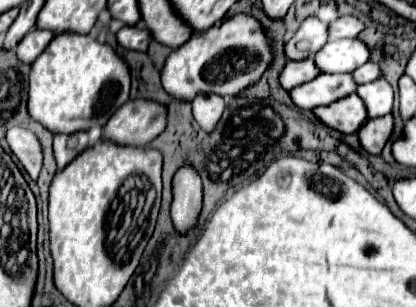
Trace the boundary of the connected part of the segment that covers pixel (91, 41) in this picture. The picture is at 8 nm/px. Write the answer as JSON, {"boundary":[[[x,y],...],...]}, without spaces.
{"boundary":[[[62,33],[32,63],[28,77],[28,115],[52,133],[76,133],[104,127],[128,101],[130,73],[126,63],[92,35]]]}

